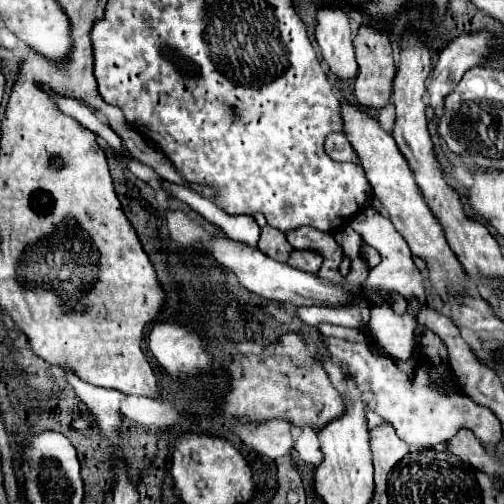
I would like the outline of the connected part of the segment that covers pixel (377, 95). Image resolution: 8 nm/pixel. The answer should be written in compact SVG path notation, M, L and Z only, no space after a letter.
M361 27L355 37L355 55L359 65L359 73L355 77L355 99L371 109L383 109L389 103L393 91L393 77L397 71L391 59L391 45L387 35L369 27Z

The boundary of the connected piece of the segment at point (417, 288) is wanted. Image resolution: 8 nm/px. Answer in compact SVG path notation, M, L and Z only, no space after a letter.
M363 207L363 211L357 211L355 217L349 221L349 225L363 237L363 241L367 245L377 249L379 255L381 255L381 263L371 269L369 279L365 281L365 285L373 287L373 289L383 289L383 291L406 293L408 296L412 294L409 311L417 319L417 312L420 306L423 302L426 303L425 289L423 289L423 277L421 277L421 273L417 271L417 267L415 267L415 263L411 259L411 249L407 245L407 241L395 231L393 223L387 217L383 217L381 213L373 211L371 207Z

